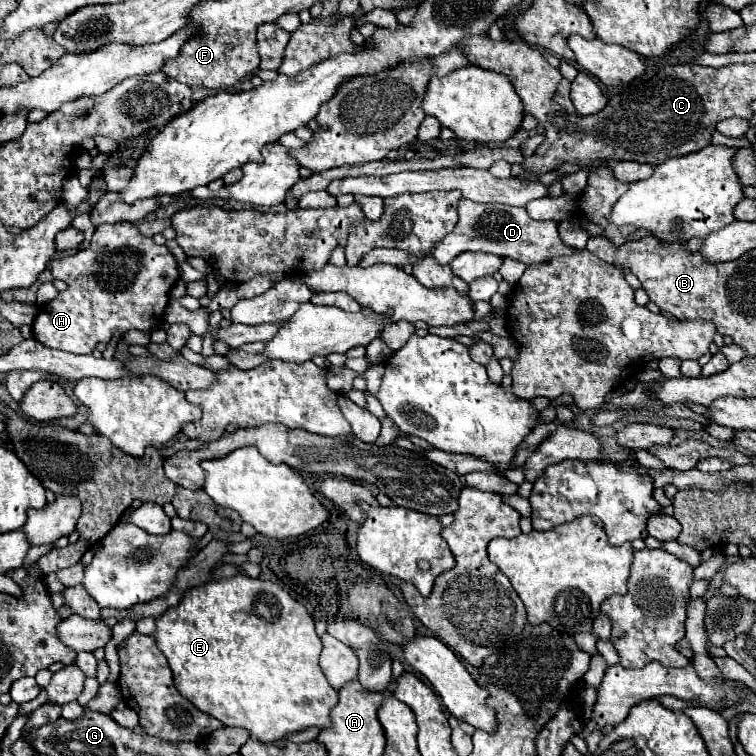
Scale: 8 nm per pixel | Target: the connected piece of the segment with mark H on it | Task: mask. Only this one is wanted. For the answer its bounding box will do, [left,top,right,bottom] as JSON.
[33,223,181,355]

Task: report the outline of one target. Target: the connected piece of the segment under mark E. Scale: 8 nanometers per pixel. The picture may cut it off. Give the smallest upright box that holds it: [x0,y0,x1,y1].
[153,573,337,743]

